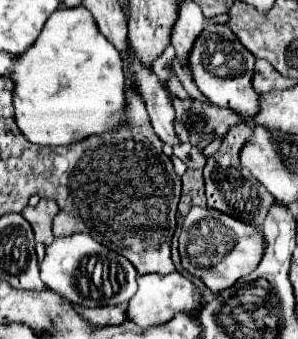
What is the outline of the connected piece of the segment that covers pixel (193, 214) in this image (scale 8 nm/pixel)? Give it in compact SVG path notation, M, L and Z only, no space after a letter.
M194 206L184 218L180 234L180 256L184 268L200 278L212 292L222 292L236 284L238 278L250 274L264 256L264 234L248 222L240 222L224 212Z

